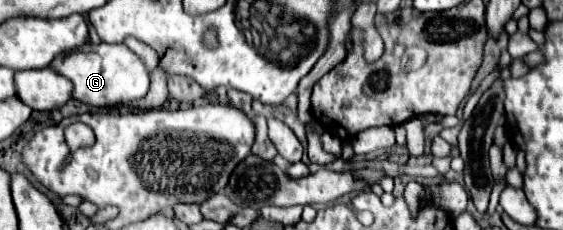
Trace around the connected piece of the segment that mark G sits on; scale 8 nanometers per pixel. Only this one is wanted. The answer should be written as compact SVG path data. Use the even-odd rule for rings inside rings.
M89 43L73 53L61 55L57 61L53 61L51 67L63 77L71 79L73 99L93 107L115 107L119 103L137 101L149 91L149 69L145 69L145 63L125 45Z

